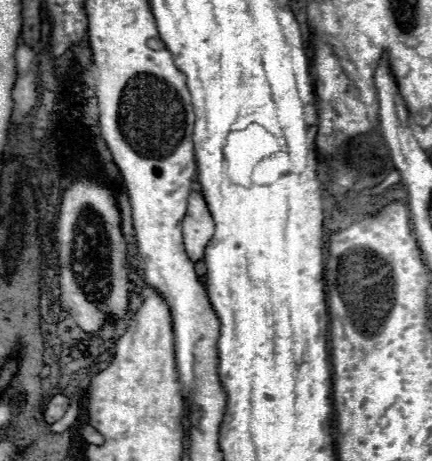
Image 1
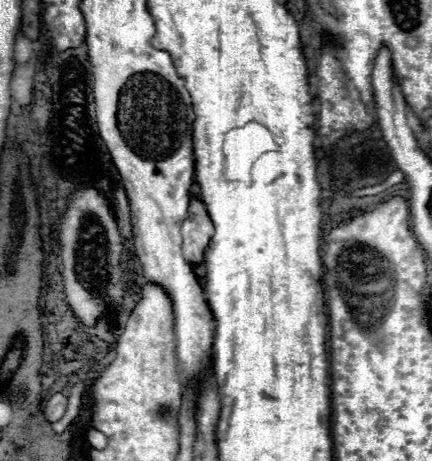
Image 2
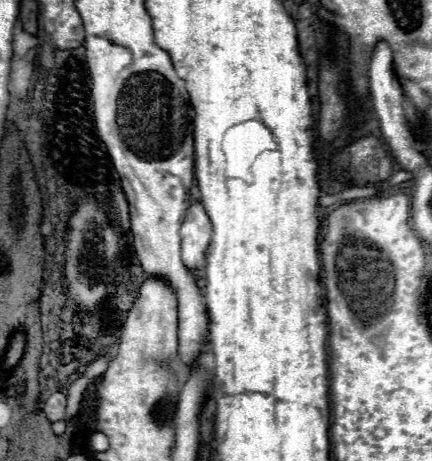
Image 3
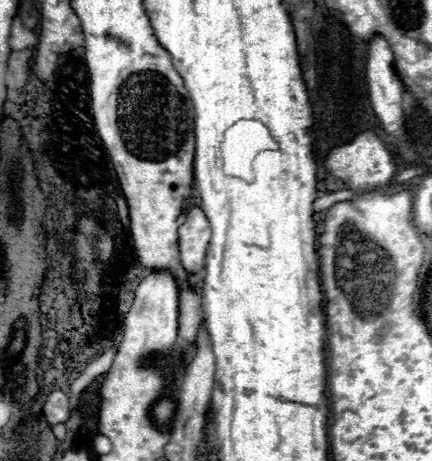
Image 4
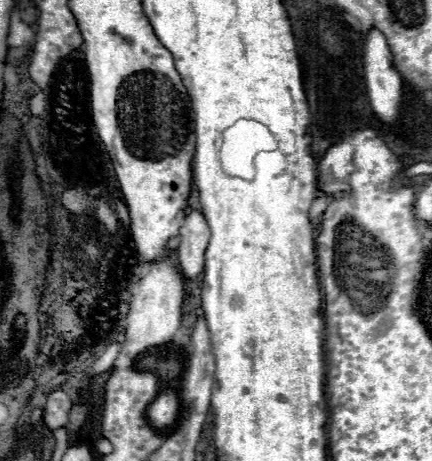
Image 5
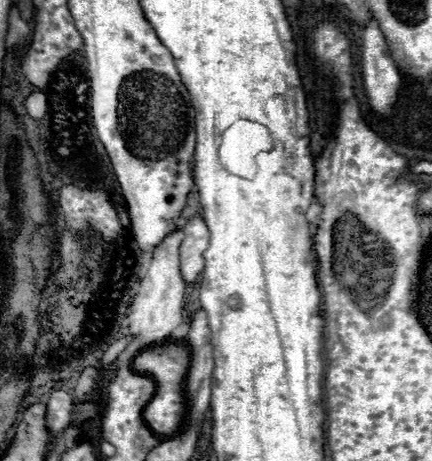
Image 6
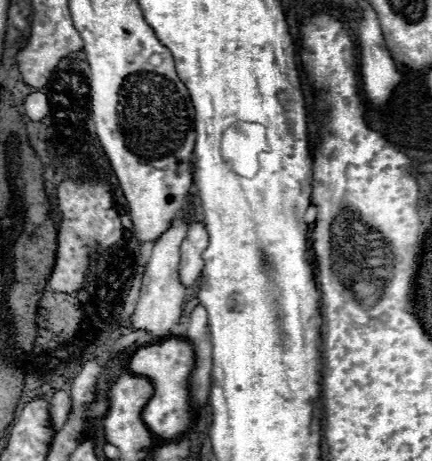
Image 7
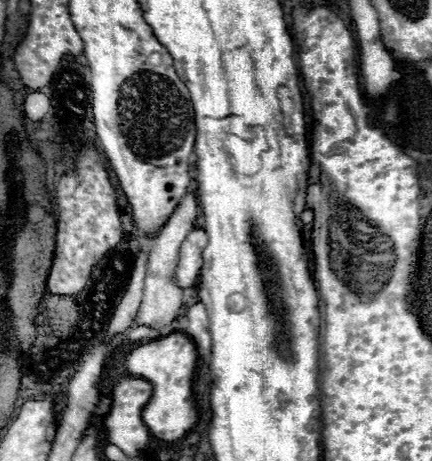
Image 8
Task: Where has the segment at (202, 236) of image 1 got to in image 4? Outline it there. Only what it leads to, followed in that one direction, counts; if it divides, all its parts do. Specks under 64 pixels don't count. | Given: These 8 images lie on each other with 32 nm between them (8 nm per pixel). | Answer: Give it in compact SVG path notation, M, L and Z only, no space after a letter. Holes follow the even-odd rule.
M192 206L186 212L186 220L178 230L180 234L180 260L188 274L196 274L204 268L204 256L210 242L210 222L200 206Z

